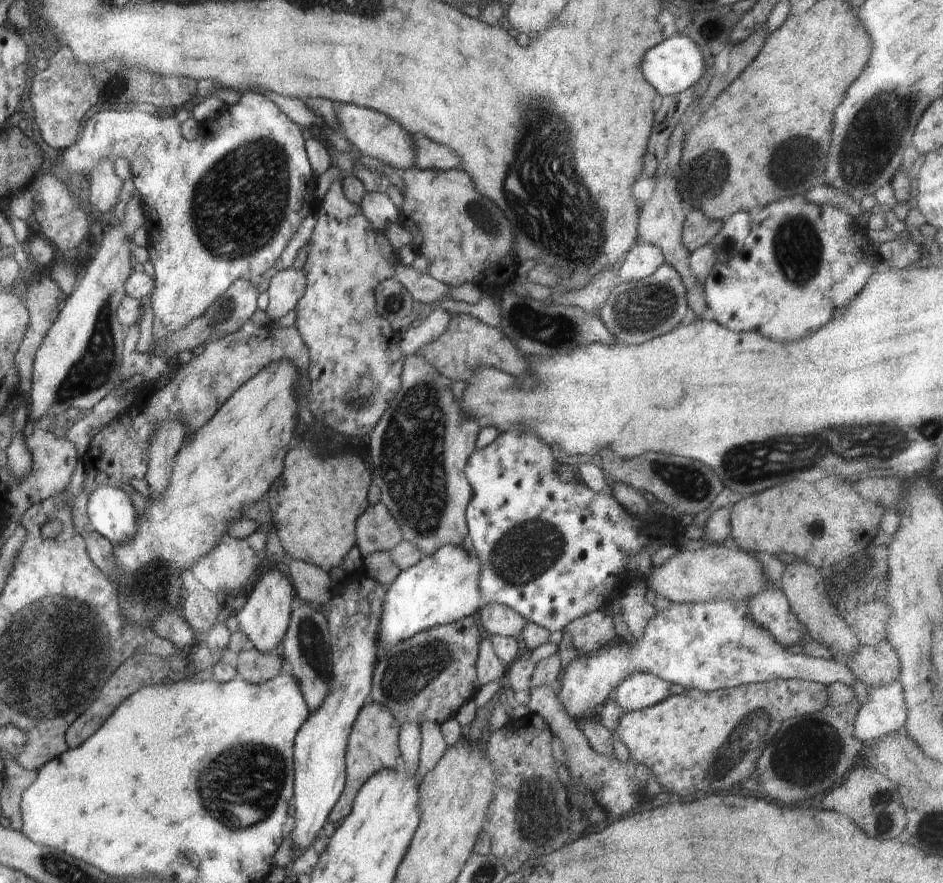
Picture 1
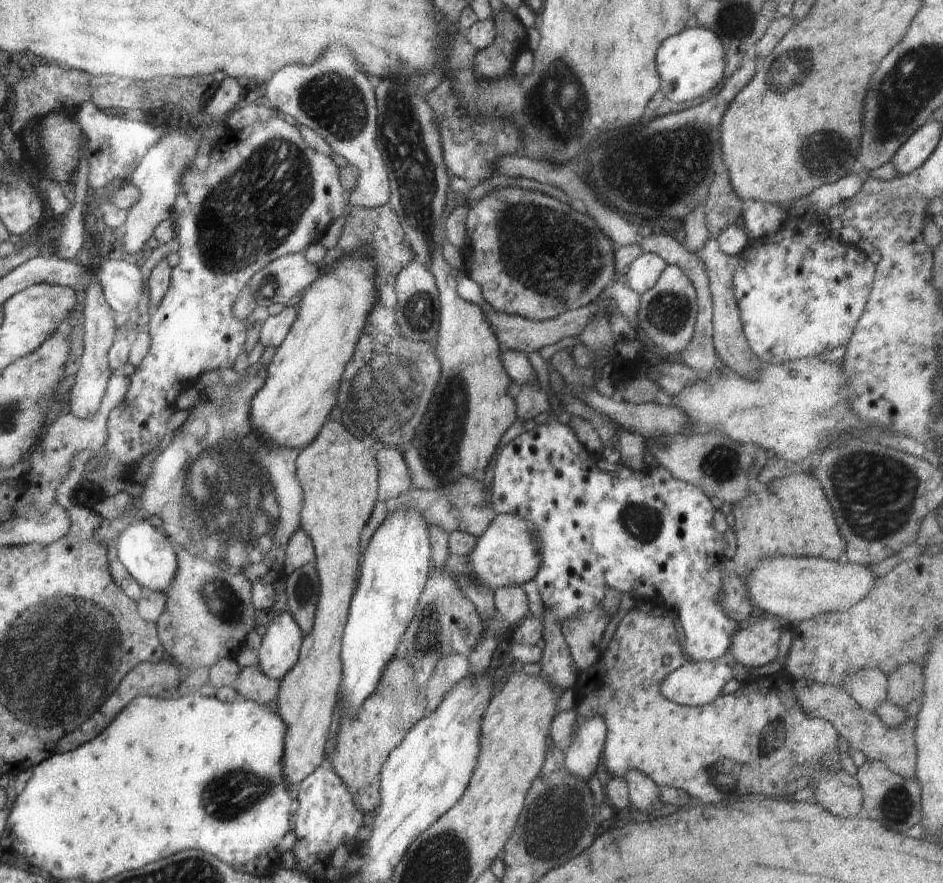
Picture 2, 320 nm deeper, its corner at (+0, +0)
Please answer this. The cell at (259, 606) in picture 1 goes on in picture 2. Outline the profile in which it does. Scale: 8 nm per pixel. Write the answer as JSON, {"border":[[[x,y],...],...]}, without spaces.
{"border":[[[274,610],[271,624],[262,638],[260,650],[255,651],[264,674],[281,681],[298,660],[302,632],[289,612]]]}

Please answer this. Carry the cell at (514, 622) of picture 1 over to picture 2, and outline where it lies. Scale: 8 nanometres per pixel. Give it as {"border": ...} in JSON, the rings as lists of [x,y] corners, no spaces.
{"border":[[[521,587],[502,588],[493,592],[495,608],[506,626],[520,624],[530,615],[529,603]]]}

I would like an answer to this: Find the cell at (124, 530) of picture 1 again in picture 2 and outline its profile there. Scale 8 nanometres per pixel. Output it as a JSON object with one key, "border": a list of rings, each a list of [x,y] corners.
{"border":[[[142,520],[142,522],[130,524],[116,538],[117,558],[141,588],[148,588],[152,592],[162,592],[166,595],[170,586],[173,586],[179,568],[176,547],[168,536],[160,534],[154,526],[146,524],[148,521]]]}

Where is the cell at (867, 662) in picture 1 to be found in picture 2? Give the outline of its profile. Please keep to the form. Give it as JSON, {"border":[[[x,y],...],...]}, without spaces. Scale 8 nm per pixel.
{"border":[[[906,662],[906,665],[898,666],[887,675],[887,702],[905,708],[912,700],[922,697],[922,684],[924,678],[921,665]]]}

